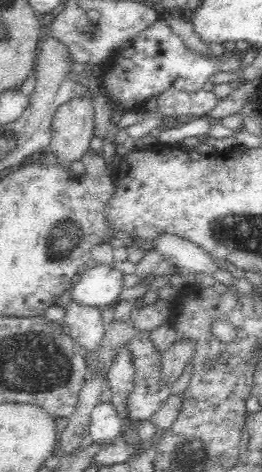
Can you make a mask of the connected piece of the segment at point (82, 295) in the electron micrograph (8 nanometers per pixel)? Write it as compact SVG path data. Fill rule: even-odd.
M98 263L91 268L84 267L70 290L71 298L77 304L86 304L100 309L106 308L107 304L111 304L113 300L118 300L121 291L125 288L124 276L122 270L110 263Z

